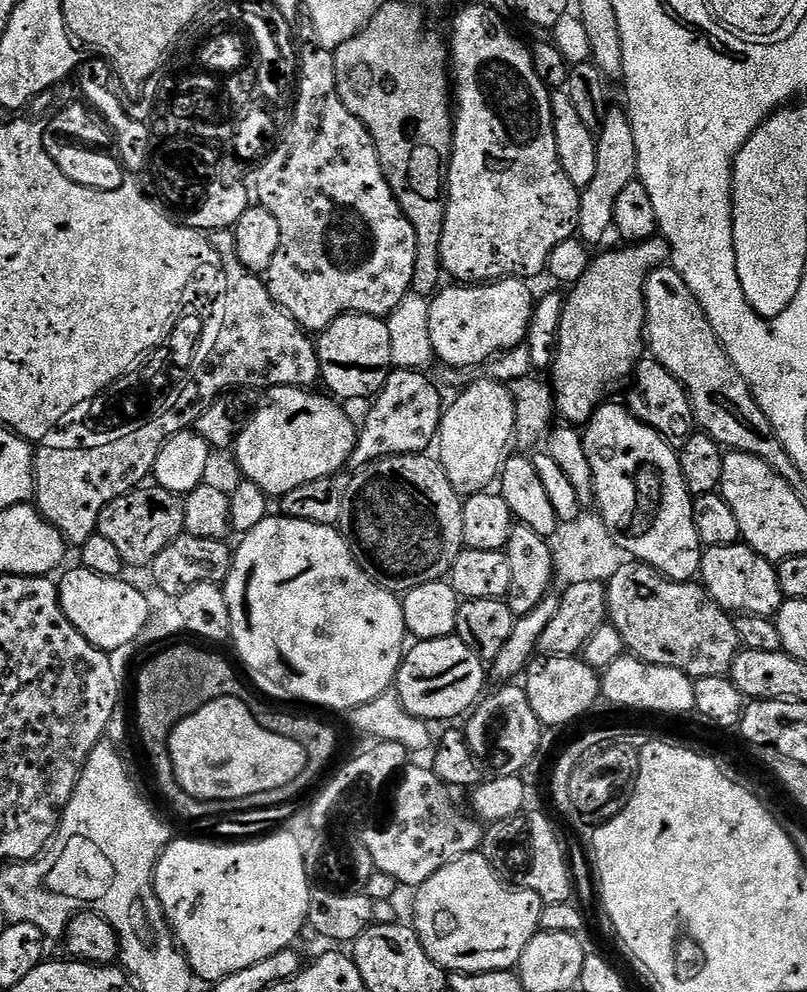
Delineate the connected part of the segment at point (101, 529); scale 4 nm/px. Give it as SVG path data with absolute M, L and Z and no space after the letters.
M137 486L131 492L111 500L100 511L96 523L96 532L106 538L122 554L125 565L151 565L152 559L170 542L174 542L184 532L184 504L181 497L175 492L167 492L159 486Z

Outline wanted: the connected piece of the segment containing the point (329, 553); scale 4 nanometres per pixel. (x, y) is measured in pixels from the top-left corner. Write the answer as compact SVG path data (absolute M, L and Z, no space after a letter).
M269 514L254 530L243 533L239 537L240 545L235 545L232 553L232 565L228 576L223 582L226 606L230 608L230 626L232 635L230 644L236 647L240 660L252 672L257 672L264 680L284 688L288 696L296 700L305 700L308 704L317 704L320 708L345 708L351 710L378 698L383 692L389 691L396 683L396 675L400 669L400 661L406 651L406 629L402 614L402 600L399 595L382 586L378 586L358 566L350 546L344 541L344 535L339 527L331 524L315 524L302 522L283 514Z

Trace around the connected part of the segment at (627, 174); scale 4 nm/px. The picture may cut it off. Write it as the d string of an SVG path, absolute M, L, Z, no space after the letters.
M609 107L605 111L604 123L600 125L596 136L596 149L598 159L594 169L594 178L591 179L590 186L586 186L581 191L576 223L579 239L588 246L602 243L607 238L608 232L610 236L614 228L612 219L618 197L621 196L622 190L626 190L626 186L630 186L637 179L638 158L634 146L634 130L627 111L623 107Z

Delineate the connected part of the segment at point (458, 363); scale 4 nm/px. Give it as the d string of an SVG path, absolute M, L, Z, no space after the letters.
M493 280L486 284L441 287L429 306L430 341L435 359L450 368L478 367L490 357L523 345L532 321L534 295L522 280Z

